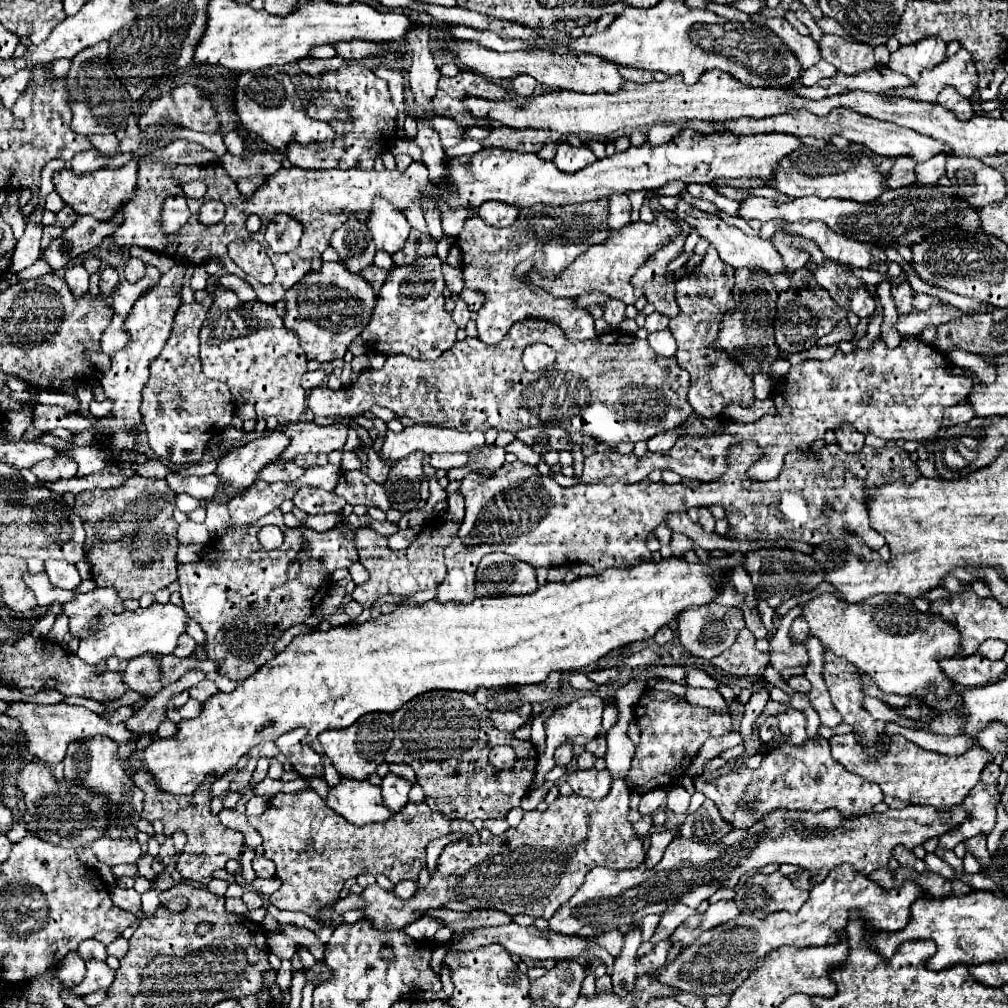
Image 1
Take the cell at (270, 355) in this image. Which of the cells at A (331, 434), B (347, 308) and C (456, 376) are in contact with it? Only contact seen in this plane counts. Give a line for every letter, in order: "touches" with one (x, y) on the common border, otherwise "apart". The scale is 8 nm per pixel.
A: touches (291, 422)
B: touches (292, 331)
C: touches (306, 399)

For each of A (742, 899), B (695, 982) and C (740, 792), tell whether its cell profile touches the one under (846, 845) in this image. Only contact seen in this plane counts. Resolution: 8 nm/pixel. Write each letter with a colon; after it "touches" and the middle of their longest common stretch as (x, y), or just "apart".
A: touches (758, 872)
B: touches (852, 865)
C: touches (803, 811)

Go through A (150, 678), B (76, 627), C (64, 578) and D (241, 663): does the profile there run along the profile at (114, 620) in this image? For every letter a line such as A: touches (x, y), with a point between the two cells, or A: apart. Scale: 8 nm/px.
A: touches (142, 654)
B: touches (112, 611)
C: apart
D: touches (185, 611)

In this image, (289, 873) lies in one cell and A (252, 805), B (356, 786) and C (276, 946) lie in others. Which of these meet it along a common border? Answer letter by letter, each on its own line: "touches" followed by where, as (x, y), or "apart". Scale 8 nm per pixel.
A: touches (261, 813)
B: touches (349, 821)
C: apart

